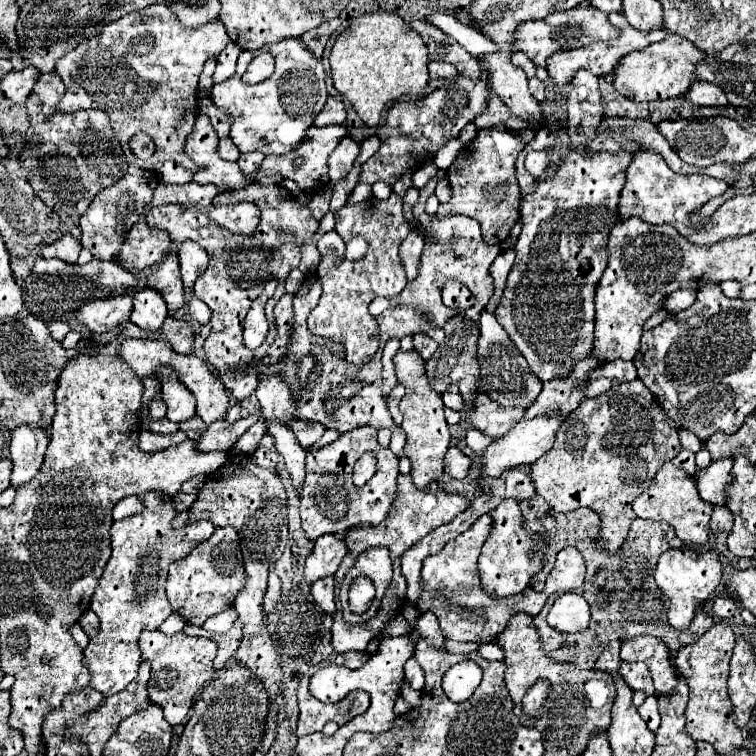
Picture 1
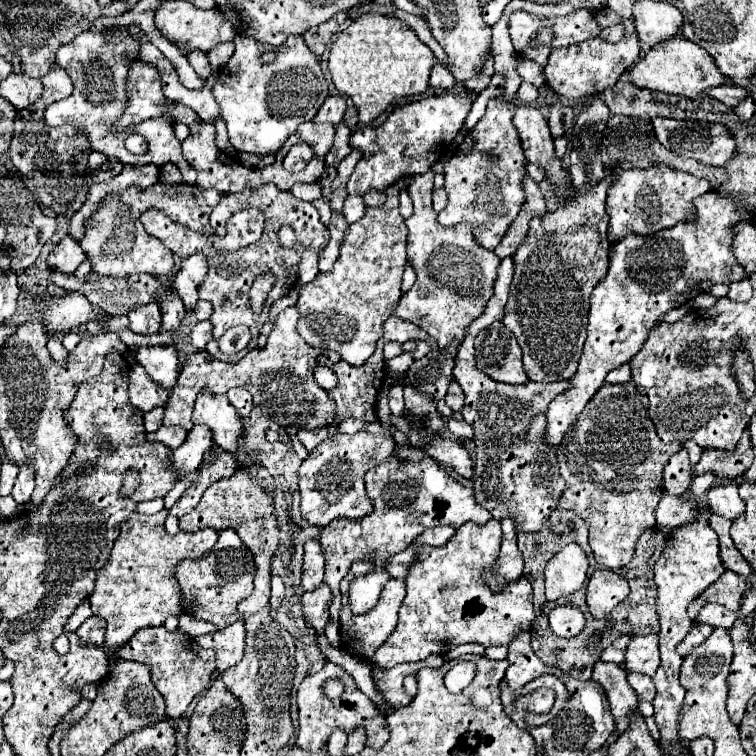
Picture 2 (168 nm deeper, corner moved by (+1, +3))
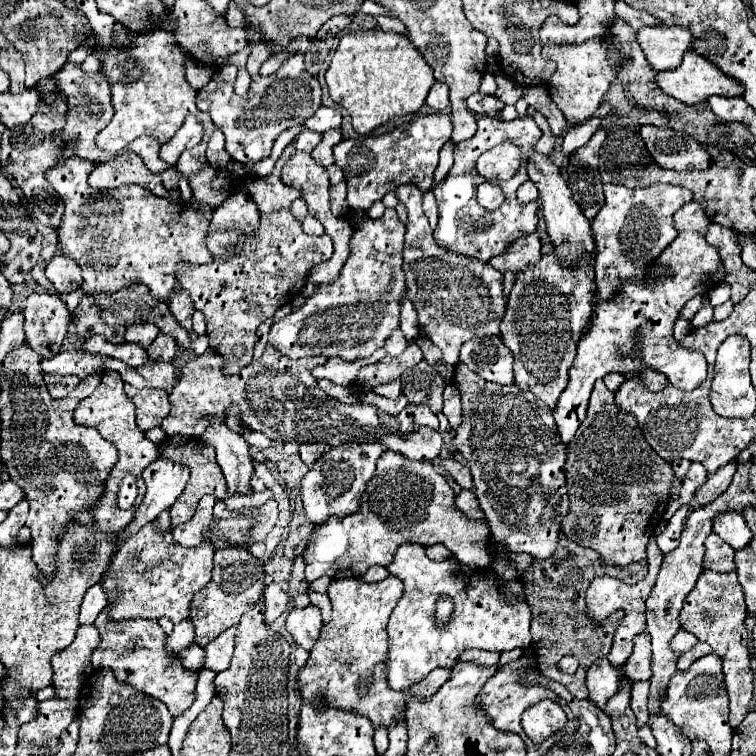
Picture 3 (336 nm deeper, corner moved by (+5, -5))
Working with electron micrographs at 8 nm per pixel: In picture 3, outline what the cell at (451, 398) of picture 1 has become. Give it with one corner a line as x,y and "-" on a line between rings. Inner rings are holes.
448,384
444,390
444,416
450,420
450,428
458,428
462,422
462,406
460,406
460,392
454,384

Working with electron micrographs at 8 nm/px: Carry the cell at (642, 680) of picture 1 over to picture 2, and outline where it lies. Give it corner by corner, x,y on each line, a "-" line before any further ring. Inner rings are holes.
628,672
628,682
630,682
630,686
636,690
636,694
638,694
640,700
654,700
656,688
654,688
654,682
652,682
650,676

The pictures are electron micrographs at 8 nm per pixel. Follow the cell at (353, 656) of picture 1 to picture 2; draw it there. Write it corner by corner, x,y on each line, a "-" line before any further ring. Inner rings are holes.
326,660
326,664
322,666
320,672
306,676
300,686
298,686
298,694
296,694
296,702
298,702
298,714
300,714
300,730
298,730
298,738
296,744
300,748
308,748
308,750
318,750
328,742
328,736
334,728
342,728
344,732
352,732
356,726
366,726
366,744
372,748
380,748
386,740
388,740
388,728
386,728
386,720
384,714
376,708
376,704
358,690
354,678
344,672
344,668
332,664
330,660
-
326,678
340,678
346,684
344,694
338,700
328,700
320,686

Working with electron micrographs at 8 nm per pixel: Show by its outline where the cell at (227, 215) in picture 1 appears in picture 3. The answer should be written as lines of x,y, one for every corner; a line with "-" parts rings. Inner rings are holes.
66,144
60,156
60,164
48,170
48,182
60,194
64,202
64,216
58,224
58,246
60,252
82,268
82,290
86,294
100,292
118,292
130,284
144,284
152,292
156,300
168,300
176,286
176,266
180,262
186,264
208,264
212,256
206,248
206,218
186,204
172,204
168,198
154,196
146,188
140,186
120,186
114,190
96,190
88,186
88,174
96,162
84,160
74,154
74,146

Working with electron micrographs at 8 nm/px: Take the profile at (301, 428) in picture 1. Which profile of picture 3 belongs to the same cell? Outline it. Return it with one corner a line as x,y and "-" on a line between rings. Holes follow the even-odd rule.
302,444
300,446
300,458
306,466
312,466
324,452
328,452
326,444

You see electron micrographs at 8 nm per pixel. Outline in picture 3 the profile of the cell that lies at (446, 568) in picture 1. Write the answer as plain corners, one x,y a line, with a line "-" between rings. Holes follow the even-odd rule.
402,544
396,550
392,564
386,570
404,582
404,596
396,604
388,620
388,684
392,690
406,690
420,682
434,668
452,668
460,654
470,648
480,650
514,650
530,646
530,608
524,600
504,602
500,598
500,586
488,580
476,568
460,564
456,558
434,562
424,554
420,544
-
440,594
454,598
454,614
448,626
438,628
428,620
424,626
416,626
414,634
414,604
436,604

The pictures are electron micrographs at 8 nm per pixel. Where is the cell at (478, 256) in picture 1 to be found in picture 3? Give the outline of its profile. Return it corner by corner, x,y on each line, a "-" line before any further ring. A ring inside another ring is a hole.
414,184
396,188
398,200
408,210
406,236
404,236
404,272
406,272
406,298
416,306
420,328
428,332
430,340
442,350
446,364
456,364
460,346
472,338
498,336
500,320
506,310
504,274
476,258
444,252
432,236
428,218
422,212
422,192

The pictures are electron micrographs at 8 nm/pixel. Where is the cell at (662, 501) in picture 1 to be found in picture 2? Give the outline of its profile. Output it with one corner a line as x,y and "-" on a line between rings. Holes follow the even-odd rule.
666,490
662,492
662,500
656,506
656,526
662,530
674,532
676,528
696,520
698,516
698,502
690,498
688,494
684,496
672,496

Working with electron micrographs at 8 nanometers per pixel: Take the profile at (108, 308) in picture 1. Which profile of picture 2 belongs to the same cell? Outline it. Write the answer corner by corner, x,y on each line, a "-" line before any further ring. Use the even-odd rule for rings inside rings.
72,292
64,298
52,298
48,302
42,302
38,310
44,316
42,322
48,334
68,332
70,328
88,324
88,320
104,322
104,318
108,318
98,308
92,308
92,304
88,304
88,300
78,292

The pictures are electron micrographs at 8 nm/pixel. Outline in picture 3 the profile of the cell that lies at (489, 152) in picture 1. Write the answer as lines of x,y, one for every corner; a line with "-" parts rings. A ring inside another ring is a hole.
482,116
478,120
476,134
470,140
464,140
460,144
456,144
452,170
432,190
434,196
436,196
436,202
438,202
438,212
440,212
438,226
434,230
434,240
436,240
438,246
442,246
450,252
462,254
462,256
470,256
470,258
478,258
482,262
488,262
490,258
504,254
514,240
518,240
520,236
532,234
536,230
538,204
536,202
530,202
526,206
520,204
516,200
516,190
522,182
528,180
528,172
526,172
528,156
532,156
534,144
540,140
540,136
542,136
542,132
530,116
516,118
512,122
502,122
502,120
490,118
490,116
-
504,140
512,140
514,144
518,144
522,148
524,162
522,162
522,166
520,166
520,170
514,178
506,180
504,184
498,184
506,192
504,204
498,210
488,212
482,206
478,206
478,202
476,202
476,188
478,188
478,184
482,184
482,176
476,172
476,160
488,148
494,148
496,144
500,144

